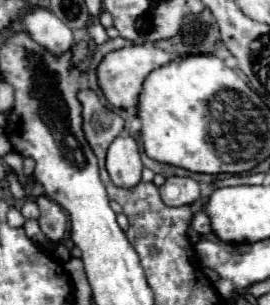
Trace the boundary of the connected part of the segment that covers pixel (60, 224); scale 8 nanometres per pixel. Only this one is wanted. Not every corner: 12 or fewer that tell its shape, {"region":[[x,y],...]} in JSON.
{"region":[[39,196],[39,226],[51,242],[67,230],[63,208]]}

